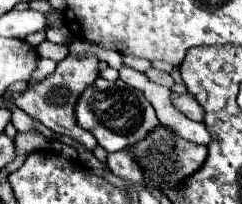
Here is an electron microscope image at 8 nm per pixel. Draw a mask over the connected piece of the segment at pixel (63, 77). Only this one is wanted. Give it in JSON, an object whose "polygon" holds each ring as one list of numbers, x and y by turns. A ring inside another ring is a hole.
{"polygon":[[68,54,62,62,58,62,54,74,46,76,42,82,38,82,36,86,28,88,18,100,16,100,16,106,22,108,28,116,40,120,46,128,54,130,56,134,66,134,70,136,72,140,80,142,86,150,94,150,96,148,96,138,80,128,76,124,76,118,74,118,74,108,76,108,76,102,80,98,80,94,84,92,84,88,88,88,96,78,98,78,98,58,92,56,92,54]]}

